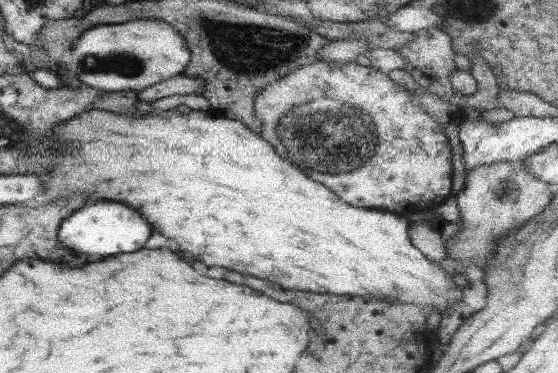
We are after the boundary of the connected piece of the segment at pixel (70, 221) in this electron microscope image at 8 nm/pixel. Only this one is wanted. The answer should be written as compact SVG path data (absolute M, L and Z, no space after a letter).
M104 200L104 202L90 204L86 208L80 208L80 210L72 212L70 217L61 220L57 239L68 250L96 256L96 258L86 258L86 262L88 262L88 260L106 259L106 256L114 256L120 252L140 250L144 246L144 242L148 240L148 234L150 234L150 226L144 222L144 218L140 214L136 214L132 208L128 208L124 204Z

